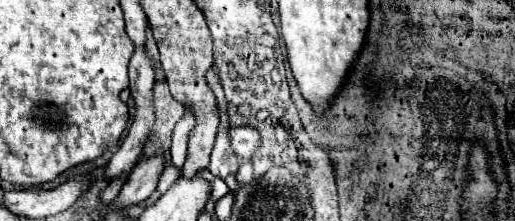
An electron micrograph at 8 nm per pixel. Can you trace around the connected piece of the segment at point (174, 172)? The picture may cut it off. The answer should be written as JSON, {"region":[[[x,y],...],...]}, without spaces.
{"region":[[[173,165],[171,169],[167,167],[167,169],[163,171],[163,175],[161,175],[161,181],[159,181],[157,191],[163,195],[163,193],[165,193],[173,183],[175,183],[175,179],[177,179],[179,175],[181,175],[181,167],[175,167],[175,165]]]}

